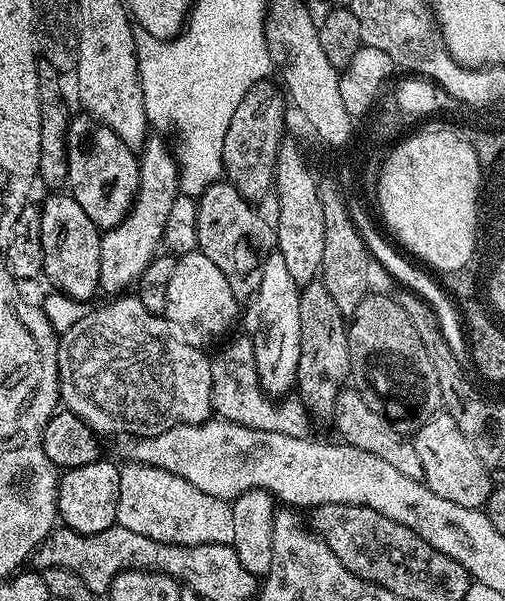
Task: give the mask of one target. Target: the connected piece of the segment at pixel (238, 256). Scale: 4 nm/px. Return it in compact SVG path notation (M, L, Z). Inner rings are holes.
M222 179L214 183L210 189L203 191L201 196L196 198L197 202L197 249L203 255L207 255L223 275L227 277L228 286L235 295L238 303L248 302L249 298L254 297L261 282L261 263L263 254L272 250L275 245L275 229L269 225L256 213L254 206L235 186L229 184L228 180Z

